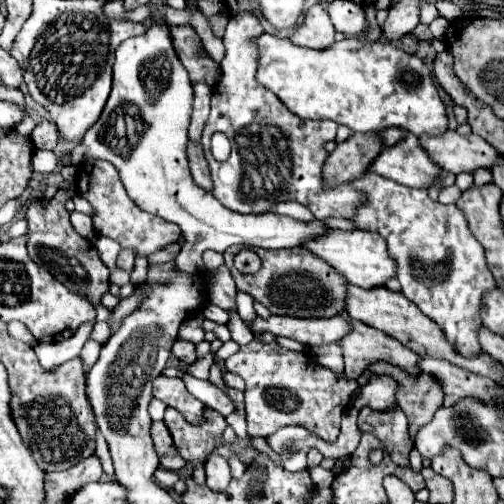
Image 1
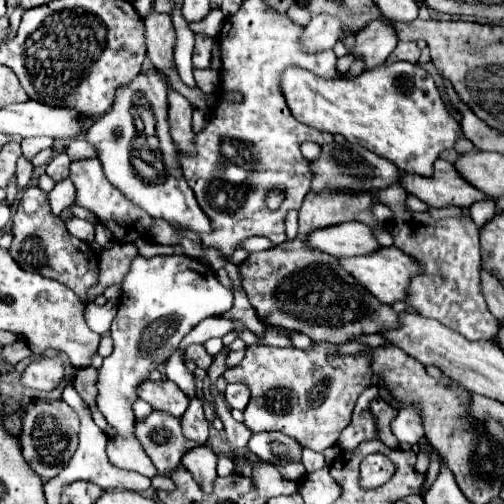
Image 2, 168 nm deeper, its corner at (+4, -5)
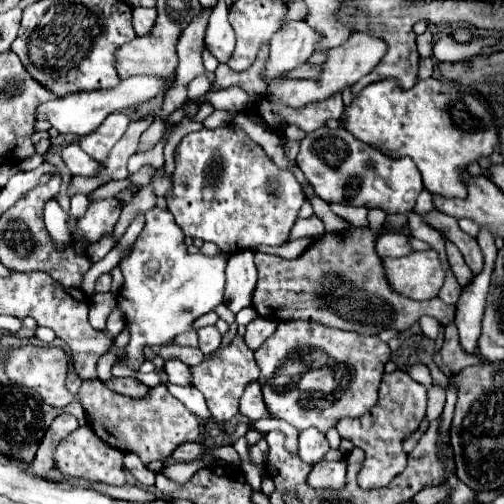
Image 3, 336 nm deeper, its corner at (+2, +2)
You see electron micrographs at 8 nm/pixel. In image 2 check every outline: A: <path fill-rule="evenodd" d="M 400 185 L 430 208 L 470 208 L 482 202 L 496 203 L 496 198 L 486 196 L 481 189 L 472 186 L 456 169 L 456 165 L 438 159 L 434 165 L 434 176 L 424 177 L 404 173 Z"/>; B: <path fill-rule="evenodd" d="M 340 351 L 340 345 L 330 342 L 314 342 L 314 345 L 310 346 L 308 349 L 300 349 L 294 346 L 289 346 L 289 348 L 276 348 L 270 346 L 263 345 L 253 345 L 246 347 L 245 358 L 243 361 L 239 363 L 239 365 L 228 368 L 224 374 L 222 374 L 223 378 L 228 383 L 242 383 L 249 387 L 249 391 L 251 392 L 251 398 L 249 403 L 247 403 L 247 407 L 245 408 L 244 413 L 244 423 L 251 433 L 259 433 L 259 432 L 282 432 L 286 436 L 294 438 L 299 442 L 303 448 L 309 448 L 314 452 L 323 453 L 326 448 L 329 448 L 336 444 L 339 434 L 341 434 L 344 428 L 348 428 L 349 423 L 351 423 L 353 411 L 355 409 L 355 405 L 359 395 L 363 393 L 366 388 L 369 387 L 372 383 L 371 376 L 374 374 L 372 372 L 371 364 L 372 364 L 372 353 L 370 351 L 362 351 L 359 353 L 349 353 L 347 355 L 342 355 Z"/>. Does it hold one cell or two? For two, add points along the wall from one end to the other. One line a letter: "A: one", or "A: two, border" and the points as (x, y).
A: one
B: one

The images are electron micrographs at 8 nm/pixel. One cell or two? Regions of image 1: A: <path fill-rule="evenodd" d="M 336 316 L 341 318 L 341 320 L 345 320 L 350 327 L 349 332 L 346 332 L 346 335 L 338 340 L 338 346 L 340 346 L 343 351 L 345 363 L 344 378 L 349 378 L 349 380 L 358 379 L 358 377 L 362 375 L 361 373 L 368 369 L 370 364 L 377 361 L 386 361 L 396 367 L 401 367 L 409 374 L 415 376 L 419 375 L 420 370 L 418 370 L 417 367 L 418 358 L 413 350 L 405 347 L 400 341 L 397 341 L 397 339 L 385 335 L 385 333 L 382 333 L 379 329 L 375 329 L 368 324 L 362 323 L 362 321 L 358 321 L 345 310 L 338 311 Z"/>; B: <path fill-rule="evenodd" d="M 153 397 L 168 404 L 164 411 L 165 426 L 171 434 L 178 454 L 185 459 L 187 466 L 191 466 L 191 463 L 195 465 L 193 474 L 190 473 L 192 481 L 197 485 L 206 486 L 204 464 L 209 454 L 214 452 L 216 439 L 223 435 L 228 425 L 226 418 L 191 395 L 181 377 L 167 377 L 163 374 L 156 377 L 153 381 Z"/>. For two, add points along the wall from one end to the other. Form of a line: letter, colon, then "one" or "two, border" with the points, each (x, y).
A: one
B: two, border (168, 406), (172, 406), (194, 425), (199, 425), (203, 421), (206, 407)

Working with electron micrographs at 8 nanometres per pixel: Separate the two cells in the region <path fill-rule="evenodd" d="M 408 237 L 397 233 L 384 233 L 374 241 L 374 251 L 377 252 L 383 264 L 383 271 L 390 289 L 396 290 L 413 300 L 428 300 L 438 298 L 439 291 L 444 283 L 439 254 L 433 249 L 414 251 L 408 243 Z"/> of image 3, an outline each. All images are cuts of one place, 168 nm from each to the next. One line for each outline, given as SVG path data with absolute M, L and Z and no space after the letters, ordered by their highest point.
M384 233L374 241L374 251L379 258L404 257L414 249L408 243L408 237L397 233Z
M433 249L411 251L404 257L380 258L390 289L413 300L438 298L444 283L439 254Z

